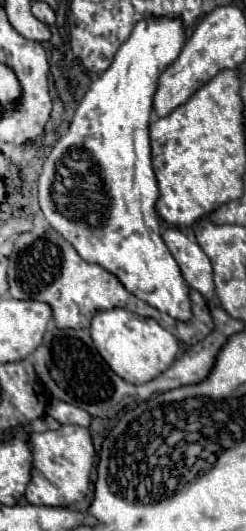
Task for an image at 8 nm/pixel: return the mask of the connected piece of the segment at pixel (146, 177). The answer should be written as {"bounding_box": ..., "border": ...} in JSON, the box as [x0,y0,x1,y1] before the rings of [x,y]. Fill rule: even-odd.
{"bounding_box":[39,16,193,322],"border":[[[169,16],[143,18],[135,24],[131,36],[117,50],[113,64],[91,82],[83,100],[79,102],[69,130],[53,146],[49,158],[43,164],[39,176],[39,204],[47,222],[75,246],[79,256],[89,264],[99,264],[107,272],[115,274],[119,282],[137,298],[145,300],[159,312],[169,314],[179,322],[189,322],[193,318],[189,286],[183,280],[179,264],[171,256],[159,234],[159,220],[155,212],[155,202],[159,198],[157,178],[151,166],[151,146],[149,146],[149,116],[151,102],[157,90],[159,74],[179,56],[185,44],[183,20]]]}

